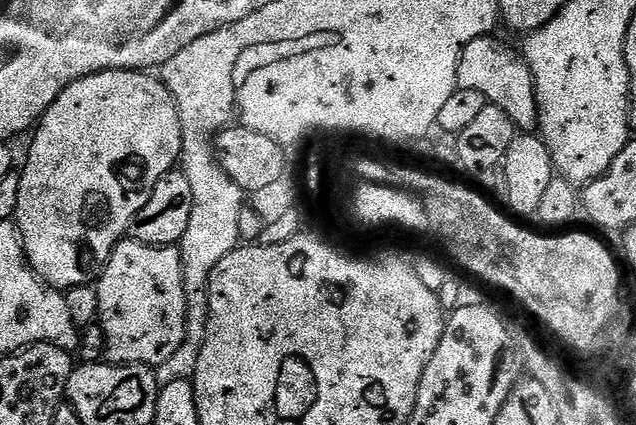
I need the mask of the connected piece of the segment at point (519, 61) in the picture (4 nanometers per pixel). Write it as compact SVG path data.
M493 35L479 37L463 48L459 57L456 88L478 91L485 95L488 104L501 107L509 115L516 128L527 131L538 122L538 105L535 95L535 80L526 60Z

